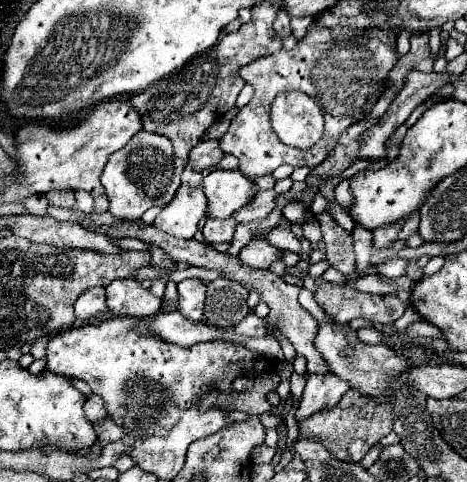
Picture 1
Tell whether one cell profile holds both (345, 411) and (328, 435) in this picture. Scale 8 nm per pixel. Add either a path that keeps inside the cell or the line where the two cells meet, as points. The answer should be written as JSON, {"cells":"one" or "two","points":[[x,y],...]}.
{"cells":"one","points":[[342,423]]}

